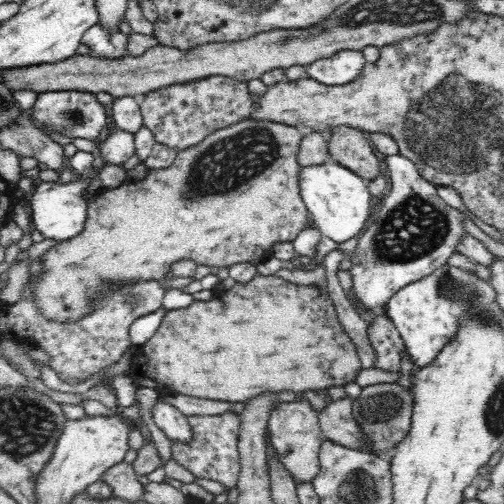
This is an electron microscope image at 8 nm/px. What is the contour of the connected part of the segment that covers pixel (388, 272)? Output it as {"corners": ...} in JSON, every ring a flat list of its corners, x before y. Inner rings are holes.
{"corners":[[400,155,388,156,386,157,386,181,389,182,388,191,385,192,382,198,382,205,378,211,373,216,365,228,365,231,358,237,358,248,354,250,351,254,352,258,350,261,352,265,350,267,350,272,352,273,352,280,354,283,354,292,358,296,358,300,362,302,364,308,372,308,377,313,381,313,382,306,387,304,388,300,398,292,401,288,404,288,407,284,425,279,430,276,434,271,437,271,440,267,447,264,449,258,456,252,458,252,458,244,464,240,464,237,470,235,464,227,464,222,470,220,470,218,462,211,452,206,449,206,442,198,438,197,437,188,432,184,429,184,426,180,422,179,419,171,415,168,412,161,408,161,405,157]]}

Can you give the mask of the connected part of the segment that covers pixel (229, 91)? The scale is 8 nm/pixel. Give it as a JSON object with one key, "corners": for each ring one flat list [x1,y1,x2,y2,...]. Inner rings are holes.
{"corners":[[222,75,167,86,139,98,143,127,153,132,156,143,176,151,198,146,214,132,246,119,253,112,252,104,247,82]]}

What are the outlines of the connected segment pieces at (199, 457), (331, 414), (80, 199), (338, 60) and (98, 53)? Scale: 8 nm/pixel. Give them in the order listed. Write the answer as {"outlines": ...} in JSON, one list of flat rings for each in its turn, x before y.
{"outlines":[[[236,413,212,416,190,414,186,419,190,425,190,440,170,440,171,458,190,471,195,478,219,482,224,487,224,492,229,494,232,488,236,488,241,471,238,448,240,417]],[[351,398,332,401,329,407,318,413,318,422,323,438,349,449,364,448,362,445,362,429,352,414]],[[78,153,70,161,78,176,67,184,52,184,44,182,36,188,31,195,32,221,30,224,52,240,68,240,78,236,85,229,87,219,88,200,84,198,85,191,90,186,89,175,91,173,92,155]],[[341,50,333,56,314,60,304,69,311,78,328,86,340,87,358,78,366,60,361,51]],[[95,24,82,35,80,44,87,46,90,49,88,54,98,59,115,61,131,55,131,52,129,51,128,37,129,34,122,33,119,28,109,30,109,28,105,28,105,26,102,26,101,24]]]}

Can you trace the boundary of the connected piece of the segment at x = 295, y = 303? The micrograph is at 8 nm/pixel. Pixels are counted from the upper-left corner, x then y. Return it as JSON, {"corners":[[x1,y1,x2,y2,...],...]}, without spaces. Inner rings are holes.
{"corners":[[258,274,248,282,236,282,219,298,168,310,156,334,135,352,130,376,138,387,170,388,185,396,234,403,246,402,266,392,344,386,346,382,356,382,363,370,356,346,344,332,329,292,314,284,298,285,277,275]]}

